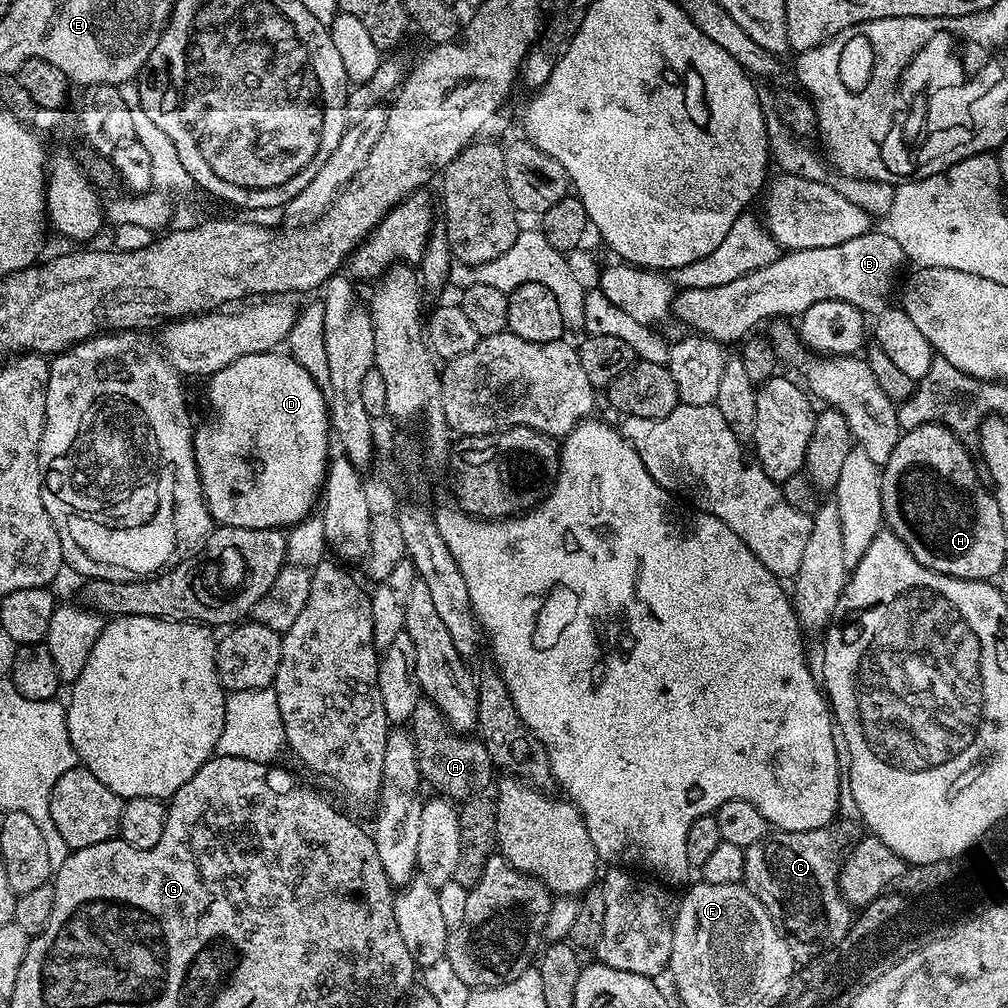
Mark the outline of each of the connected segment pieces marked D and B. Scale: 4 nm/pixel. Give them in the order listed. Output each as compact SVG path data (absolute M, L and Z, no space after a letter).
M280 350L246 354L242 358L230 362L230 366L222 366L222 370L207 377L206 384L208 384L208 408L212 411L212 417L201 428L199 425L195 429L192 449L196 455L196 465L200 475L200 485L204 491L204 500L208 504L208 512L213 521L226 528L278 528L284 530L302 520L307 520L315 509L312 507L315 504L317 507L318 501L321 499L330 461L330 453L328 454L330 425L325 389L316 383L316 379L293 356Z
M869 230L868 232L846 240L836 246L826 248L808 248L789 250L781 253L774 262L756 271L748 272L732 282L723 283L716 287L685 287L673 297L673 315L682 323L690 326L691 331L706 335L721 344L727 342L739 343L745 339L760 322L770 318L796 318L813 304L826 300L849 301L865 315L880 315L890 306L888 300L896 278L903 266L906 257L902 246L895 242L892 235L886 230Z

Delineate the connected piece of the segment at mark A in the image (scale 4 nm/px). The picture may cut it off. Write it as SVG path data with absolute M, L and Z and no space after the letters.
M421 698L418 706L414 706L410 731L418 754L420 779L427 787L429 784L430 787L437 788L441 797L453 802L463 802L473 800L475 796L487 793L493 787L494 765L490 754L486 754L486 746L471 735L454 731L438 706L427 698Z

